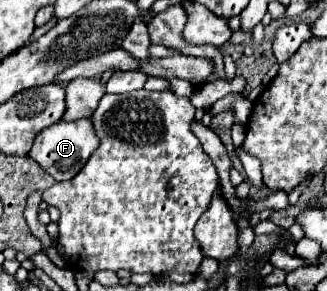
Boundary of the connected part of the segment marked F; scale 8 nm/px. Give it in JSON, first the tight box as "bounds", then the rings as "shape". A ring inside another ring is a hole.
{"bounds":[29,120,99,180],"shape":[[[91,120],[57,122],[37,134],[29,156],[55,180],[71,180],[83,168],[83,164],[87,162],[87,156],[91,156],[91,152],[95,150],[95,144],[99,144],[99,140],[95,140]]]}

